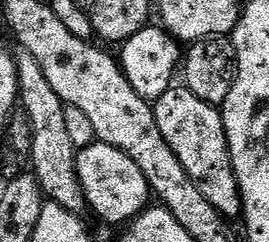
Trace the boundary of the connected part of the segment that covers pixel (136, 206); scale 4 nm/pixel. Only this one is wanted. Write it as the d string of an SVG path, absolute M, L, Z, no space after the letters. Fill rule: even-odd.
M95 141L88 147L79 148L76 168L87 210L92 210L102 222L127 225L149 206L150 192L146 176L138 165L134 165L134 161L130 161L130 157L126 157L126 153L122 153L122 149Z

